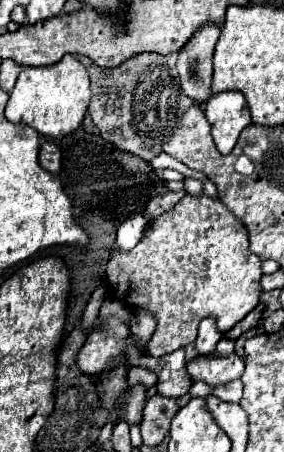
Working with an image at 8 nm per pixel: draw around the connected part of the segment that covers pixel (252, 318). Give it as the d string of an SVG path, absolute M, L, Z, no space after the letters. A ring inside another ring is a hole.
M259 304L253 311L251 311L241 322L239 322L230 331L224 334L224 337L231 340L236 340L246 331L257 327L259 319L261 319L262 313L265 310L263 304Z

